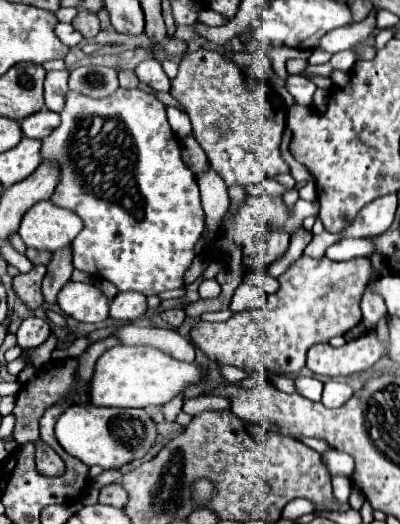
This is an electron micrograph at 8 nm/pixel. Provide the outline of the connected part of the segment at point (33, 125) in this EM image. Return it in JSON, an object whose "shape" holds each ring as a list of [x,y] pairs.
{"shape":[[[41,110],[41,112],[31,114],[25,120],[21,120],[21,132],[27,138],[43,140],[43,138],[47,138],[47,134],[51,134],[51,130],[55,130],[59,126],[59,122],[61,122],[61,118],[57,112]]]}

